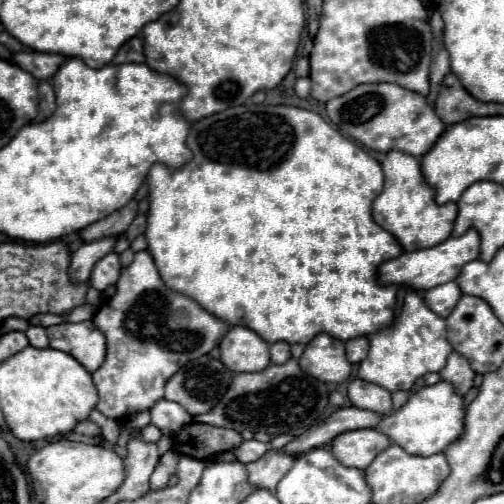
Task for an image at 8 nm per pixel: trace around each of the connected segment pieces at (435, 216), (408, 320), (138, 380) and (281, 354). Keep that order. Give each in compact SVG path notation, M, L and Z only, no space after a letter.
M388 153L382 161L384 169L384 189L372 203L372 217L374 221L394 235L404 251L418 251L426 247L434 247L450 237L454 219L458 215L456 203L436 205L434 191L424 183L420 173L420 161L406 153Z
M408 291L404 299L404 307L400 317L396 317L388 327L368 335L370 351L368 357L360 363L360 379L376 383L384 389L392 391L410 391L416 379L426 373L436 373L446 365L446 357L452 347L446 341L444 319L432 313L424 299L418 293Z
M138 251L132 265L122 269L116 295L98 309L92 321L106 337L106 361L92 373L98 389L96 409L116 421L148 411L164 397L166 381L188 361L218 347L230 329L196 301L168 289L148 251Z
M272 343L270 345L270 359L274 365L282 365L290 359L290 345L288 343Z

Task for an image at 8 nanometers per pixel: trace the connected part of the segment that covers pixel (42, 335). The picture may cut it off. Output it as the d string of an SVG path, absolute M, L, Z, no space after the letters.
M30 325L28 327L28 331L26 331L26 337L28 337L28 341L30 341L30 345L32 347L48 347L48 337L46 337L46 331L44 331L44 327L34 327L34 325Z

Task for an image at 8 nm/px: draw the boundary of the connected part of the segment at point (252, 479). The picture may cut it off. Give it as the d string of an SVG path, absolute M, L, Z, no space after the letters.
M272 449L266 455L262 455L258 461L244 465L248 471L248 483L254 489L268 489L274 493L278 481L292 467L292 461L294 461L294 457L288 457L288 455Z

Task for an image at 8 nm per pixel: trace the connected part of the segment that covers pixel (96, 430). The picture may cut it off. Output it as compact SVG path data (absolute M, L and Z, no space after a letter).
M86 419L86 421L80 421L80 423L74 427L74 433L88 435L88 437L94 437L98 445L104 445L104 437L102 437L102 431L100 431L100 427L98 427L94 421L90 421L90 419Z

